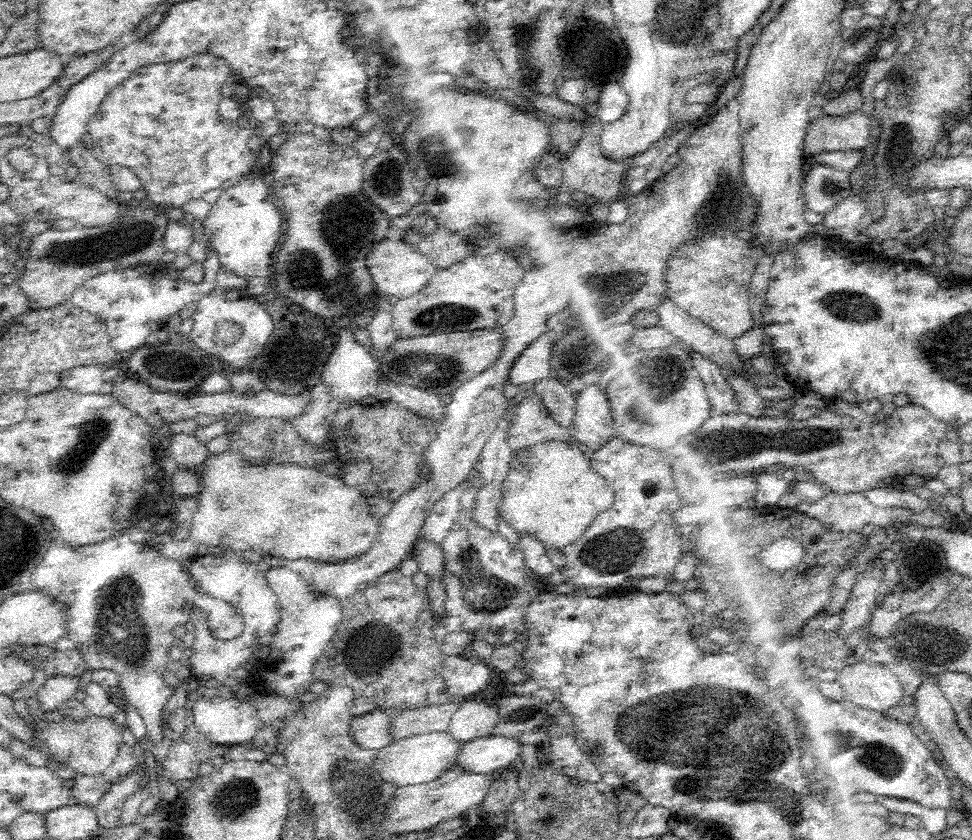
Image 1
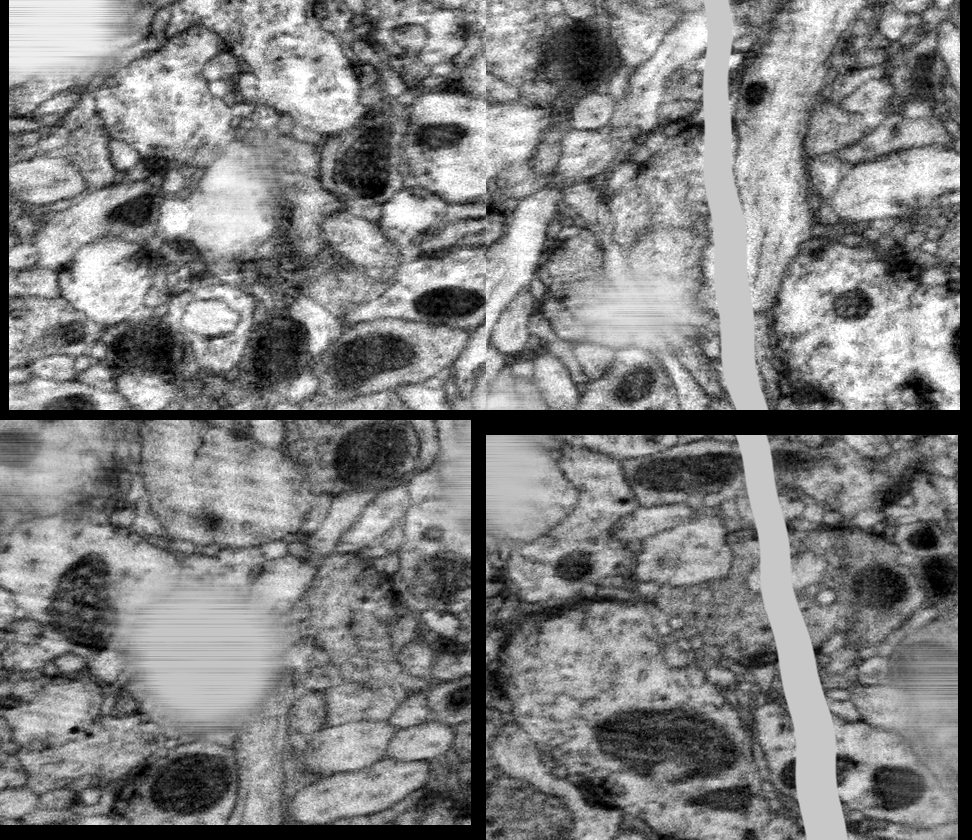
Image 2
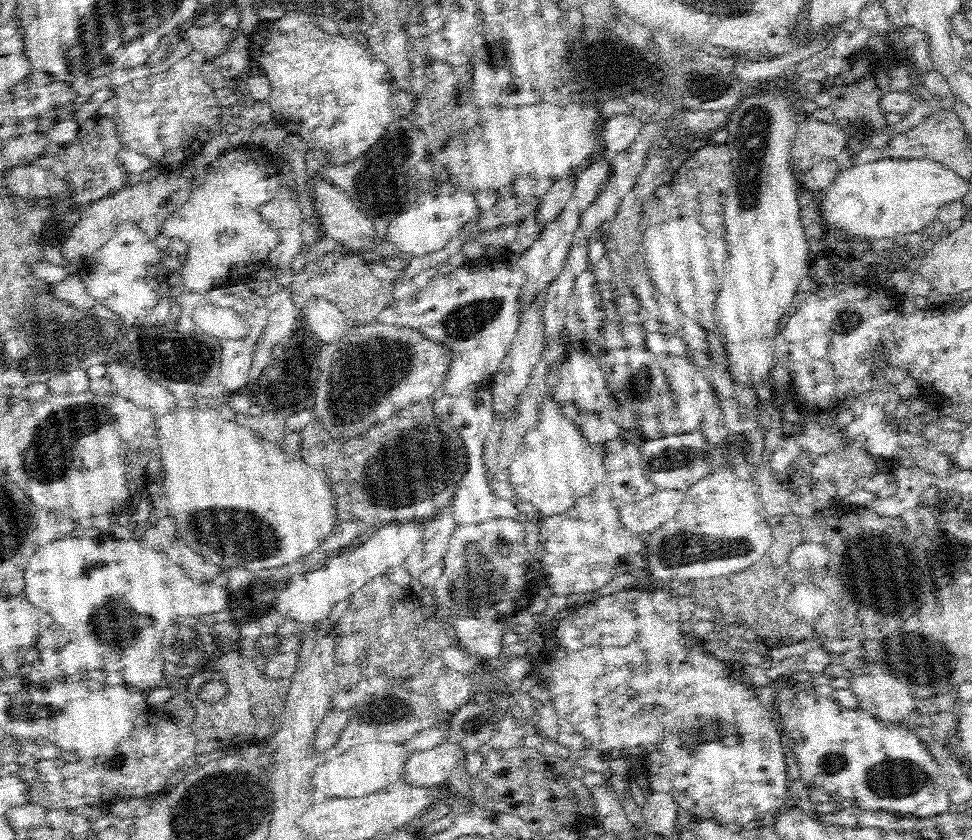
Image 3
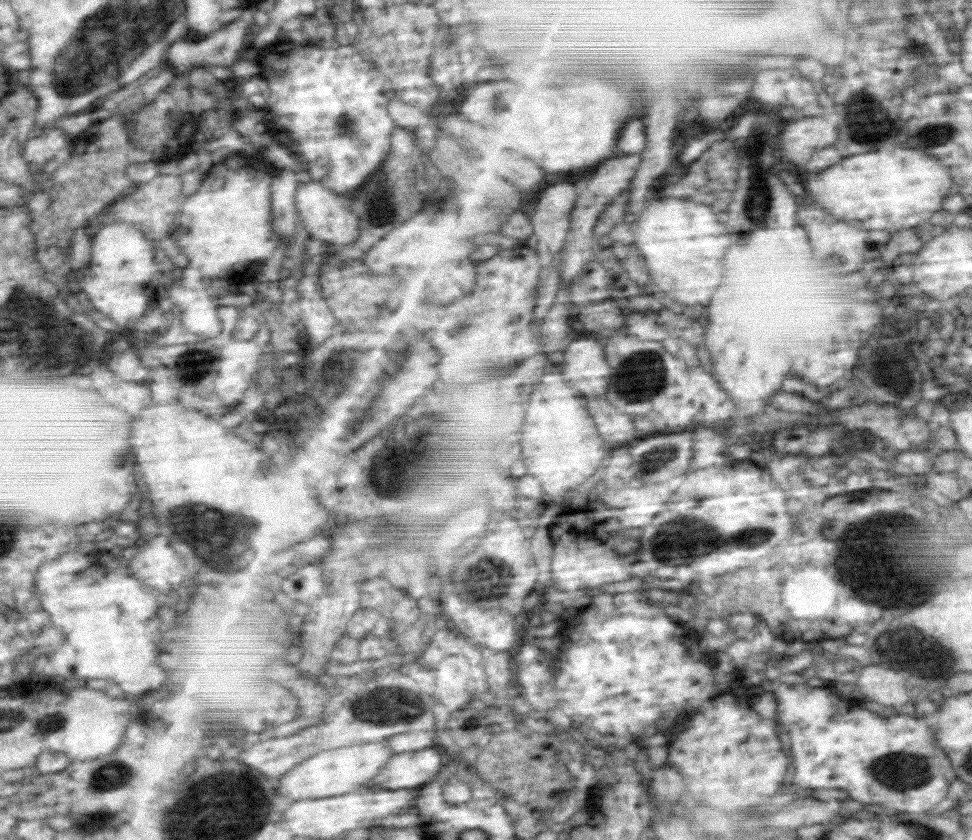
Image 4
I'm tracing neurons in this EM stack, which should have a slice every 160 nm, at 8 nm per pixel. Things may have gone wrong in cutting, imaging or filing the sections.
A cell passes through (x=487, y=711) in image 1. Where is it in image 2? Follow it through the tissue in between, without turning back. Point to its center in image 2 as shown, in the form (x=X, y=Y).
(x=412, y=712)

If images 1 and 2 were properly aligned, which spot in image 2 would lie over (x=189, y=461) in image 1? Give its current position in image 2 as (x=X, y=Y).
(x=146, y=439)

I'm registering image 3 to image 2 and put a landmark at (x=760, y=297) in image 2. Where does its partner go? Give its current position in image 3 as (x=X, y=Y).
(x=757, y=309)

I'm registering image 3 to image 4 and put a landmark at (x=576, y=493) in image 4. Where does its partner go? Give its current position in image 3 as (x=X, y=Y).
(x=571, y=503)

